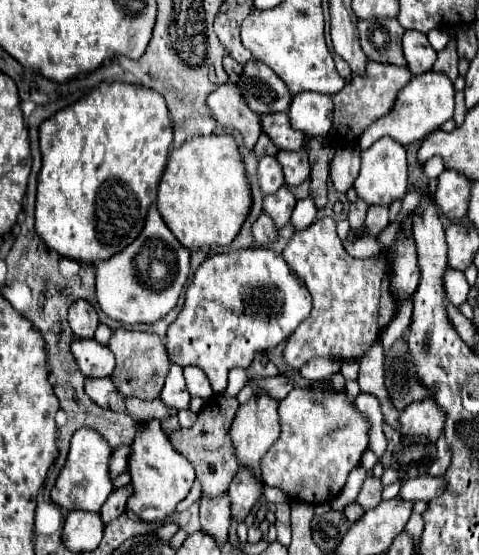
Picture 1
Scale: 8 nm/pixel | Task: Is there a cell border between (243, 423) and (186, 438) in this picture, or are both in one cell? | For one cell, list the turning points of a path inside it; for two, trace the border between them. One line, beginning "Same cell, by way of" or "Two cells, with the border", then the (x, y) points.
Two cells, with the border (240, 404), (230, 428), (230, 436), (236, 449), (236, 458), (240, 464)

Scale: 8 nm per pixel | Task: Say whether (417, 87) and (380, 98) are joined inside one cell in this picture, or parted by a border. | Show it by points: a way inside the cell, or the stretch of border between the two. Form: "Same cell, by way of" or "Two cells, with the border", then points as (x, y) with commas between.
Two cells, with the border (361, 133), (364, 133), (364, 130), (368, 129), (369, 125), (372, 125), (378, 118), (390, 113), (399, 91), (404, 89), (405, 85), (414, 76)

